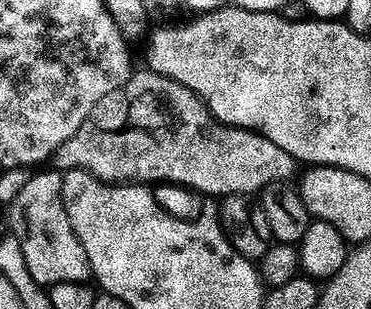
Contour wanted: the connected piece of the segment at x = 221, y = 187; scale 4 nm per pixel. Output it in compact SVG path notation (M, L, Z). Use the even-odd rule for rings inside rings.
M150 69L136 70L125 81L125 85L120 87L117 94L103 100L102 104L95 108L93 118L85 120L81 125L81 129L77 129L77 133L73 133L73 137L69 137L69 141L62 143L53 156L53 163L56 163L60 172L72 171L73 169L81 169L87 171L91 175L96 175L105 183L141 183L144 185L156 185L155 183L180 183L183 187L192 187L195 191L200 191L203 195L220 195L226 197L229 195L245 195L254 196L256 193L262 192L263 188L272 185L283 185L295 175L295 167L297 168L297 160L289 153L285 153L285 149L281 149L277 145L273 145L273 141L269 141L265 136L259 134L258 131L252 131L245 127L231 127L227 123L220 123L210 111L207 110L207 104L203 102L199 96L193 94L187 87L181 86L180 83L158 75L156 71Z

